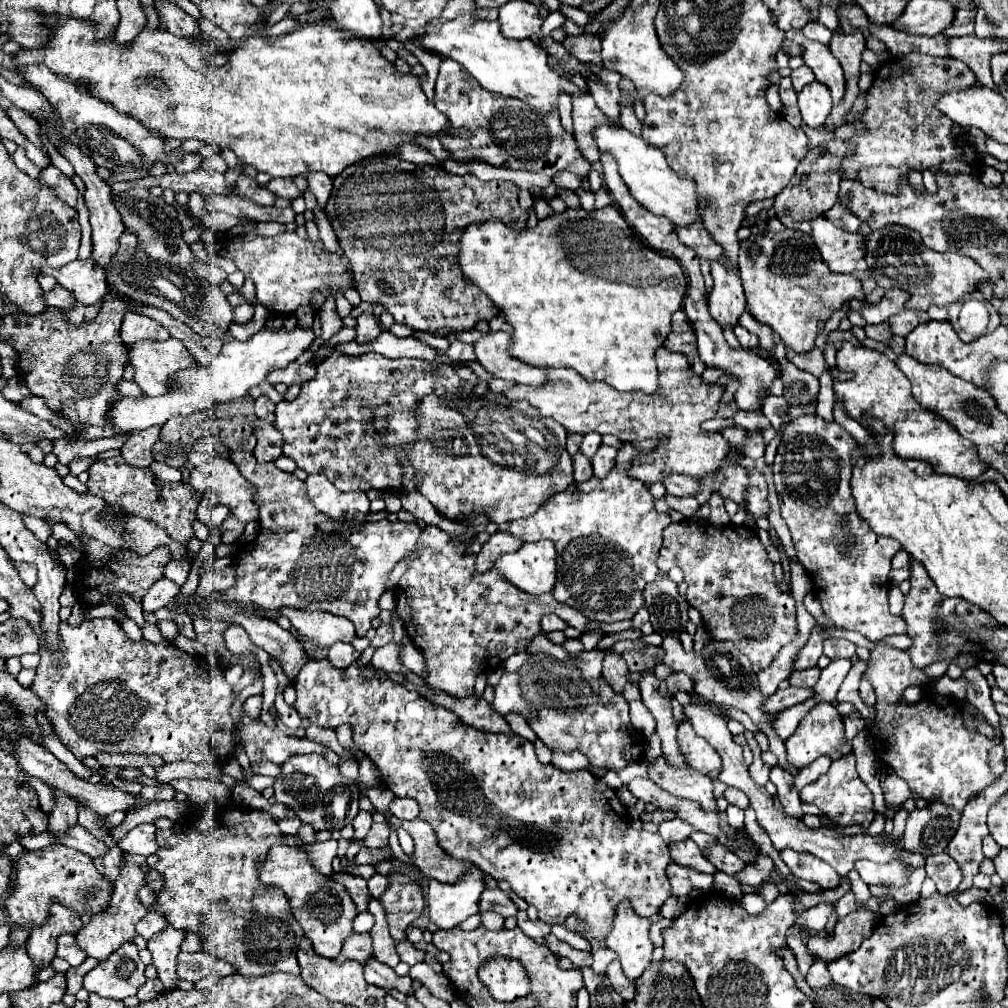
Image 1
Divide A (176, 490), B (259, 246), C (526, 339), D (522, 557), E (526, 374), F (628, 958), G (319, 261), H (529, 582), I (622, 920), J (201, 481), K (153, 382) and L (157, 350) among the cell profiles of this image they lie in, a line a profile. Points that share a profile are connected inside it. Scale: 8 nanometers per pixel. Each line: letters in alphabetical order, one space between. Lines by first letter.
A
B G
C
D H
E
F I
J
K L

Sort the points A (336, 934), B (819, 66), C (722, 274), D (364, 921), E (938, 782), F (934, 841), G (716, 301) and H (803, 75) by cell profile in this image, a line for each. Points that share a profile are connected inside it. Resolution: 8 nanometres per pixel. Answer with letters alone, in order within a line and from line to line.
A
B
C G
D
E
F
H

